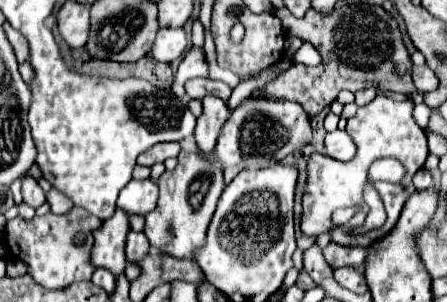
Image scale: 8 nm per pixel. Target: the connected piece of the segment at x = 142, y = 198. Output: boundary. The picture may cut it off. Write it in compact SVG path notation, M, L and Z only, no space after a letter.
M131 180L117 198L117 208L125 210L127 214L141 214L145 216L157 206L157 184L153 180Z

